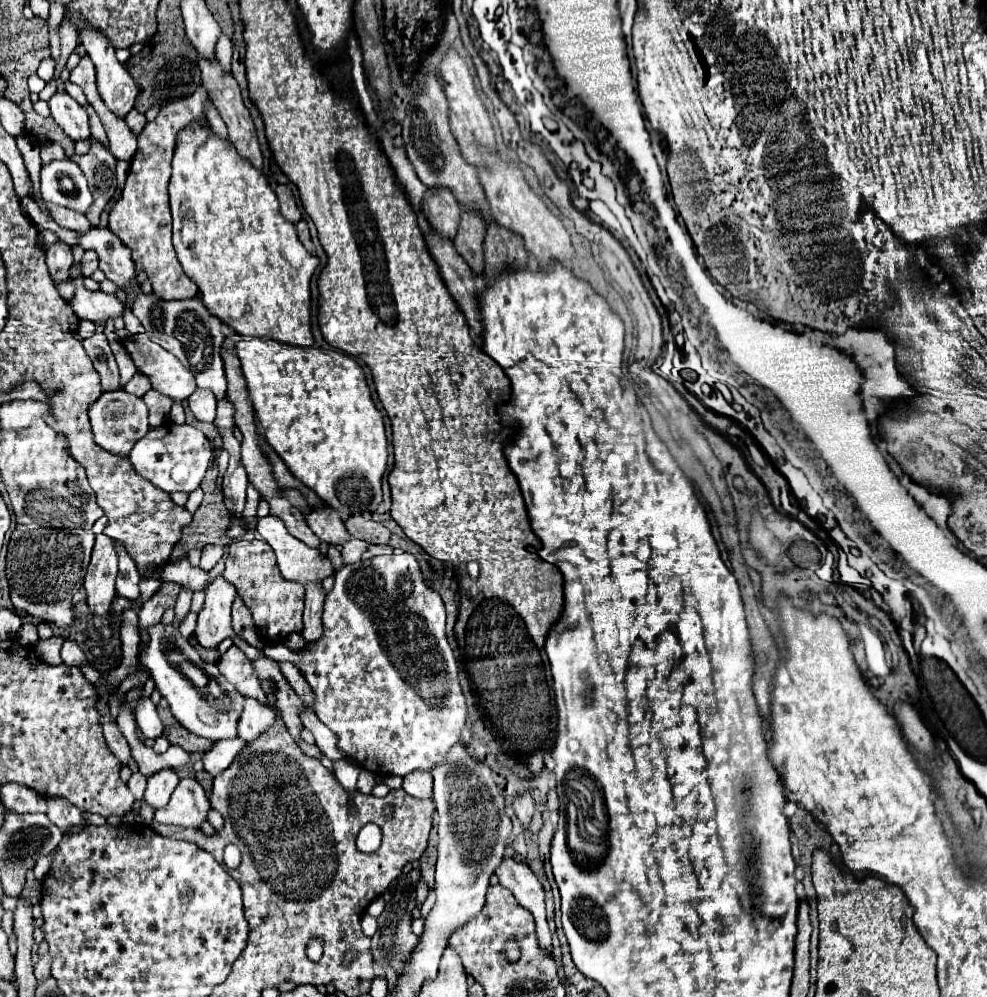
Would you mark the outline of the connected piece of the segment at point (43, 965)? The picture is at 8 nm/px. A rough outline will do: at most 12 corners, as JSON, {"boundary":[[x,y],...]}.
{"boundary":[[41,954],[35,962],[35,978],[49,978],[51,954]]}

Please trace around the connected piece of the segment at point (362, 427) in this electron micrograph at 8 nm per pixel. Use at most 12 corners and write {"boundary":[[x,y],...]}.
{"boundary":[[237,344],[289,472],[341,516],[375,512],[383,416],[355,358]]}

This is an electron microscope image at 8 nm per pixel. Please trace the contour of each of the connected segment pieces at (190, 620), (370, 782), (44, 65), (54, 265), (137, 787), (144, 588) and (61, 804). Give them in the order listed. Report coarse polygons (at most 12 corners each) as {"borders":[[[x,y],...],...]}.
{"borders":[[[189,612],[179,625],[179,631],[184,638],[194,633],[197,614]],[[361,770],[357,790],[371,794],[375,774]],[[45,58],[39,64],[39,78],[49,82],[53,78],[55,60]],[[57,240],[47,252],[55,284],[69,280],[71,246]],[[135,772],[127,788],[133,792],[135,800],[143,798],[145,776]],[[145,578],[139,582],[139,602],[149,600],[159,588],[161,578]],[[47,798],[49,820],[61,830],[83,820],[83,810],[65,798]]]}

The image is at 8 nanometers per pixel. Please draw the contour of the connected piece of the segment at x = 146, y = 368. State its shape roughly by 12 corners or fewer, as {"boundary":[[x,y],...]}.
{"boundary":[[147,334],[121,344],[161,394],[183,402],[193,374]]}

